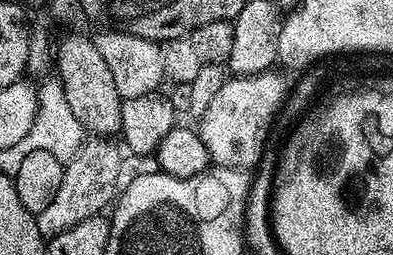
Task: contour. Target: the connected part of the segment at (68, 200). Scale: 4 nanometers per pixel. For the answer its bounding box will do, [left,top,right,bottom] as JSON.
[36,139,122,239]

